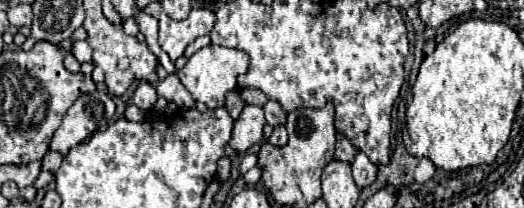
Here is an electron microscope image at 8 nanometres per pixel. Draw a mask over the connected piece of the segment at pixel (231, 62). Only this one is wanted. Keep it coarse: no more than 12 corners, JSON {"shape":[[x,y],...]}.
{"shape":[[226,46],[194,52],[178,78],[196,102],[224,106],[248,54]]}

